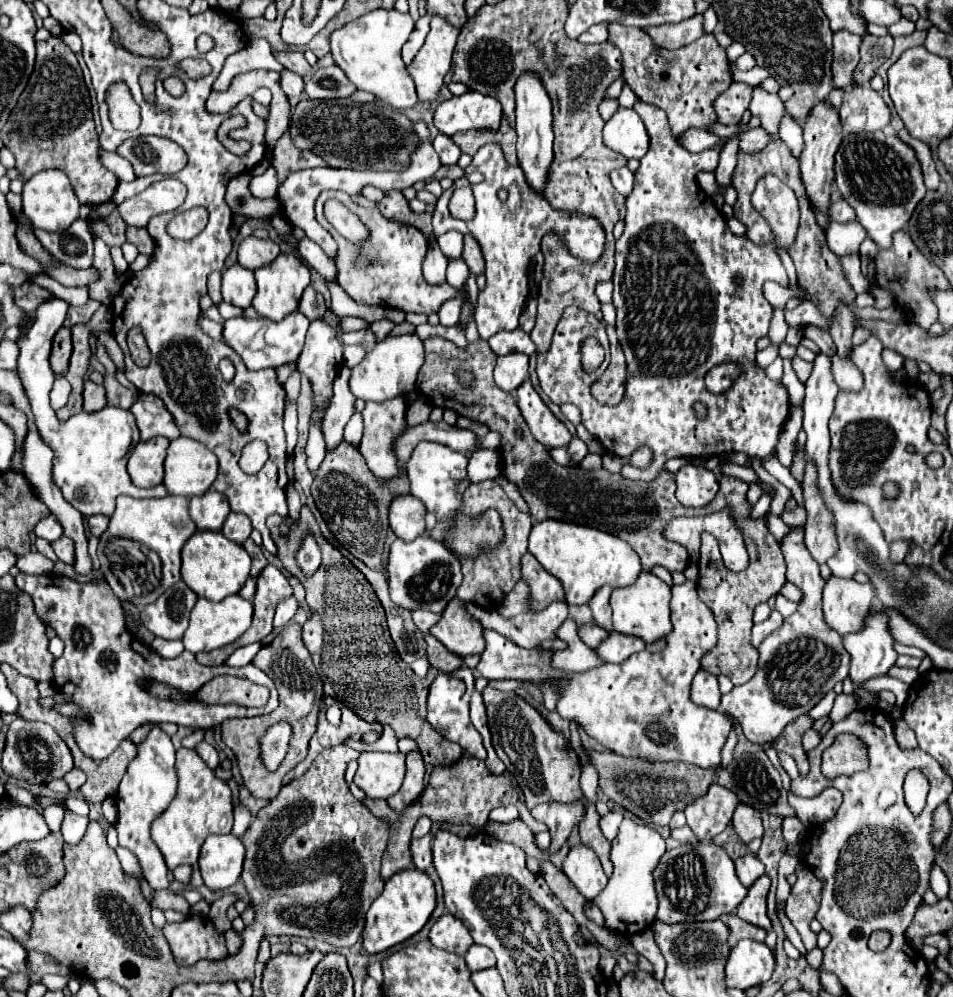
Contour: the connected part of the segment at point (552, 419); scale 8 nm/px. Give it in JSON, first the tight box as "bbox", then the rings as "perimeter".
{"bbox":[515,379,571,449],"perimeter":[[[525,379],[521,387],[517,387],[515,395],[517,395],[517,405],[521,409],[523,419],[527,421],[533,437],[539,443],[553,449],[553,447],[563,447],[571,441],[569,429],[541,401],[541,397],[531,385],[531,379]]]}

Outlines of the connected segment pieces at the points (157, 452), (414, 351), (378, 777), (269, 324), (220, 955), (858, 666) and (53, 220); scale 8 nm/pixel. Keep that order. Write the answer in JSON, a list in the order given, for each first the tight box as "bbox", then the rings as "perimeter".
[{"bbox":[129,437,169,487],"perimeter":[[[157,437],[141,441],[129,457],[129,475],[137,487],[157,487],[163,483],[163,461],[167,455],[169,439]]]},{"bbox":[349,335,425,403],"perimeter":[[[417,335],[387,337],[381,343],[377,343],[357,367],[351,369],[351,379],[349,379],[351,393],[357,399],[377,401],[377,403],[409,393],[415,389],[417,373],[423,365],[423,359],[425,359],[425,349],[423,341]]]},{"bbox":[355,751,405,799],"perimeter":[[[365,751],[359,757],[359,769],[355,783],[371,799],[389,799],[395,795],[405,777],[405,755],[403,753],[377,753]]]},{"bbox":[223,311,309,371],"perimeter":[[[293,311],[281,321],[271,321],[265,317],[259,317],[259,319],[235,317],[235,319],[225,321],[223,341],[241,355],[241,359],[249,371],[277,369],[281,365],[295,363],[299,359],[301,349],[305,345],[307,327],[309,327],[309,319],[301,311]]]},{"bbox":[163,915,229,967],"perimeter":[[[193,915],[183,923],[165,923],[163,935],[181,967],[191,967],[201,959],[219,961],[229,955],[225,937],[221,939],[215,925],[201,915]]]},{"bbox":[843,613,895,685],"perimeter":[[[871,613],[865,623],[865,631],[843,637],[845,649],[851,655],[849,679],[853,681],[853,685],[863,685],[873,677],[887,675],[889,667],[895,665],[895,641],[889,633],[887,621],[887,615]]]},{"bbox":[23,169,79,231],"perimeter":[[[47,169],[39,175],[33,175],[23,185],[23,213],[31,221],[33,227],[45,229],[45,231],[65,231],[77,217],[79,217],[79,199],[69,183],[69,177],[63,171]]]}]

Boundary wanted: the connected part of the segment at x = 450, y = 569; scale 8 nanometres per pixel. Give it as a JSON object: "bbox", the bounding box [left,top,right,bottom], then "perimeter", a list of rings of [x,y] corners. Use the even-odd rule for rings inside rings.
{"bbox":[387,535,463,613],"perimeter":[[[421,535],[411,543],[397,539],[389,551],[387,573],[389,591],[395,605],[405,607],[409,611],[427,609],[433,613],[441,613],[447,607],[463,579],[459,559],[445,545],[429,539],[427,535]]]}

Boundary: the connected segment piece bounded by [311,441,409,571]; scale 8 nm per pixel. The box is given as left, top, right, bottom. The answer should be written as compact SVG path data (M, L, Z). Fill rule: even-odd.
M345 441L337 449L327 453L311 485L311 495L329 531L353 557L357 557L369 569L375 569L375 571L385 571L383 547L385 547L385 535L389 529L389 521L387 521L389 505L395 497L407 495L407 493L409 493L409 479L405 471L401 479L393 479L393 483L381 483L381 479L377 479L365 467L365 461L361 459L359 449L353 445L347 445Z

